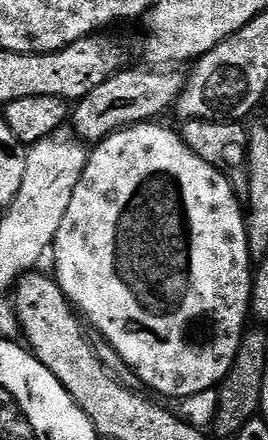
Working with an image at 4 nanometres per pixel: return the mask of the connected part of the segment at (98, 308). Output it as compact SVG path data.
M162 123L130 125L127 129L121 129L120 132L113 133L111 137L106 137L93 146L94 154L90 158L85 158L82 178L79 179L72 194L68 212L60 223L60 231L56 231L56 239L52 246L55 269L53 272L70 304L76 307L77 312L87 322L90 320L106 336L103 337L105 344L117 351L119 362L123 366L126 364L147 385L145 388L151 394L163 393L166 397L198 397L209 389L210 392L217 390L236 359L242 334L248 328L252 258L248 247L244 209L239 197L232 191L228 179L220 175L216 167L204 163L204 159L200 159L198 153L193 153L175 130L173 133L172 130L158 124Z

